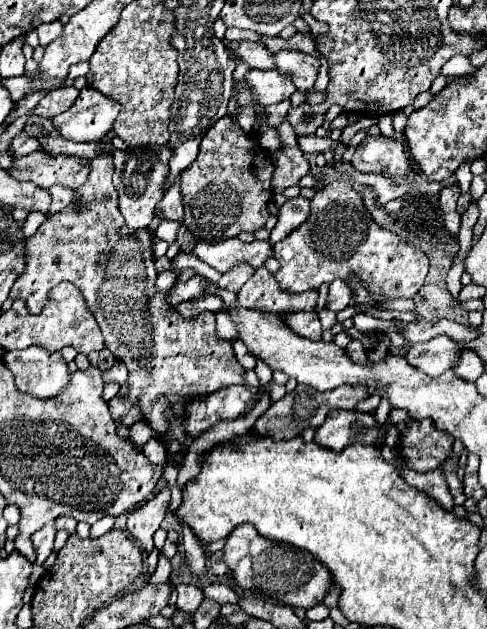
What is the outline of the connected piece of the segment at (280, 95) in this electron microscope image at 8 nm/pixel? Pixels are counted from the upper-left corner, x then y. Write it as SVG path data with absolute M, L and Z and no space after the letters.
M251 69L245 75L245 87L251 89L251 95L261 105L275 105L291 97L295 85L289 75L281 75L275 69L257 71Z

